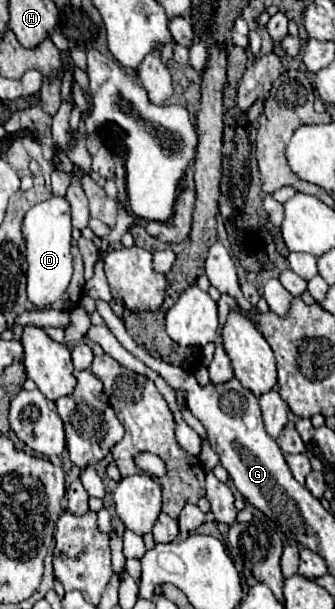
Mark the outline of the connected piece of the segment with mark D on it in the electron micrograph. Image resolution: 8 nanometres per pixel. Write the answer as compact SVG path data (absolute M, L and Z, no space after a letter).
M52 194L46 202L36 204L24 216L22 232L26 236L26 260L28 260L28 298L36 308L48 308L66 290L72 278L72 220L70 204L64 196Z

